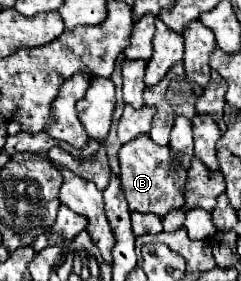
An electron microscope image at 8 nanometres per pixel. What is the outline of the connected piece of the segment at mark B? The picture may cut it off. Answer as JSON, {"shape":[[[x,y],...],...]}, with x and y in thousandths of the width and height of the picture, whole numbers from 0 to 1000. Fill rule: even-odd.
{"shape":[[[581,480],[515,509],[490,559],[498,559],[506,694],[523,701],[539,751],[639,758],[656,772],[680,772],[705,744],[747,737],[763,722],[755,680],[772,651],[772,601],[730,594],[722,566],[705,559],[705,523],[664,523],[631,509],[614,480]]]}

